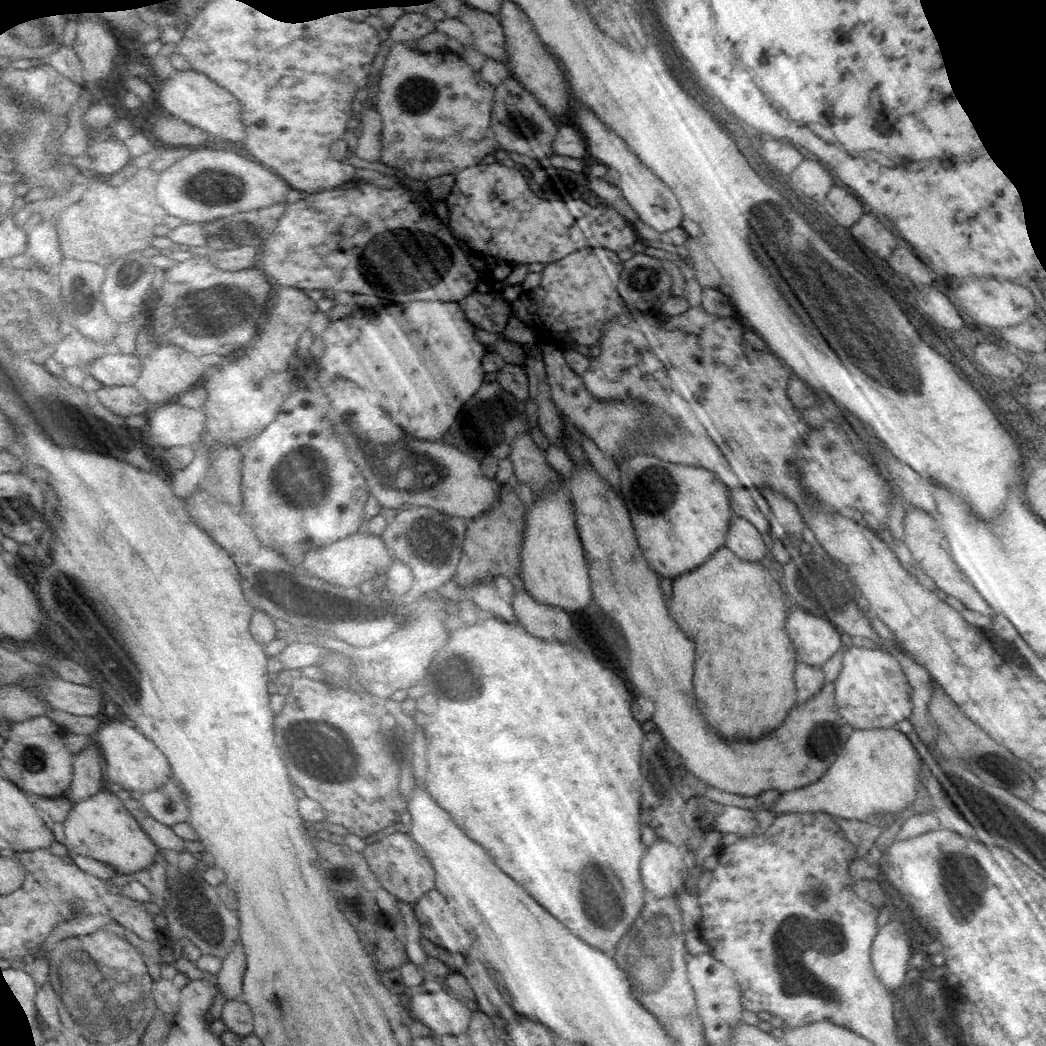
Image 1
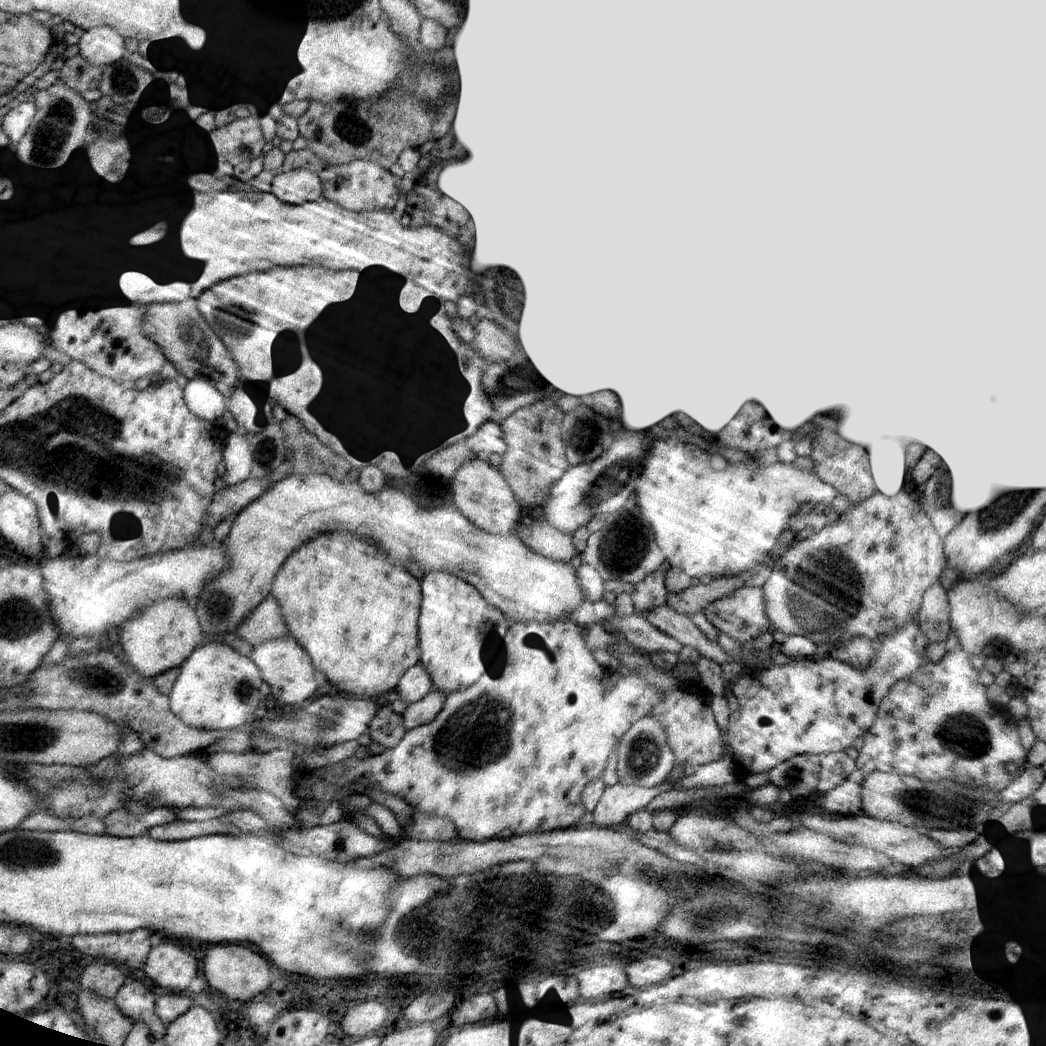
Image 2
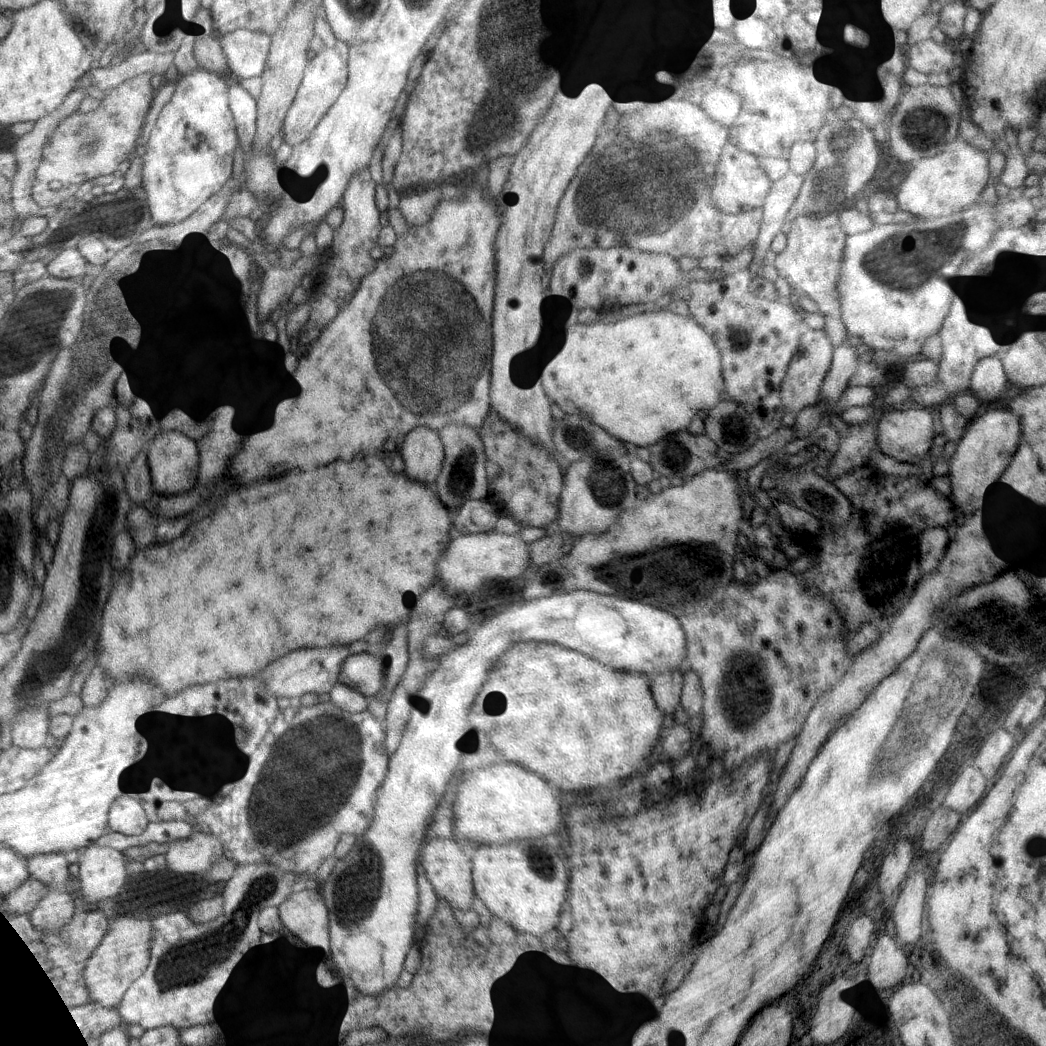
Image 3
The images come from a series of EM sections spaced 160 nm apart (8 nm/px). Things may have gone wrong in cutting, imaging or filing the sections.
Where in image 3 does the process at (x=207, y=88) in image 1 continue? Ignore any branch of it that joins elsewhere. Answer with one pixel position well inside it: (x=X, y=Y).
(x=945, y=183)

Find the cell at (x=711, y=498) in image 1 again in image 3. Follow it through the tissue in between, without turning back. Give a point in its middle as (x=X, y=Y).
(x=367, y=904)

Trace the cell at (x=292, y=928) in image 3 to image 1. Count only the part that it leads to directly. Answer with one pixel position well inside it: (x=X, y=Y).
(x=889, y=952)

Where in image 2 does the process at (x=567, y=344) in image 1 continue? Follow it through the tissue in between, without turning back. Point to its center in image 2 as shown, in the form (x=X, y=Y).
(x=694, y=735)

